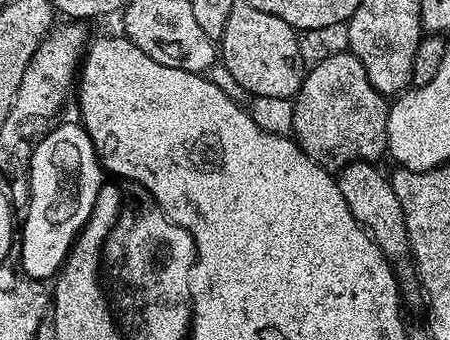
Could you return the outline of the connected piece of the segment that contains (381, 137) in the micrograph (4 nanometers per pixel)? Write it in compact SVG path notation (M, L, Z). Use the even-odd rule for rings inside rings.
M349 52L328 56L328 60L320 60L320 64L305 71L302 86L294 98L293 137L311 163L319 162L331 172L343 170L353 162L377 163L378 157L387 153L389 111L387 99L376 88L372 88L364 72L364 64L360 64L357 56Z

